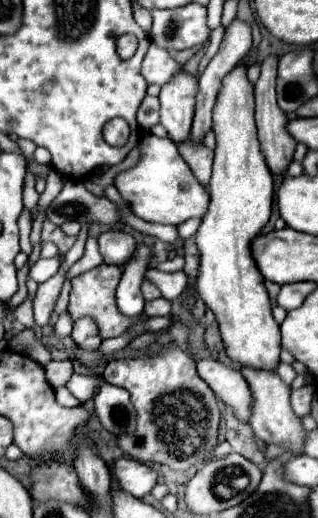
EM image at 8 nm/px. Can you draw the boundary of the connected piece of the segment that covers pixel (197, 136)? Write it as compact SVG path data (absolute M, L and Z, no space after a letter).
M234 18L232 24L226 28L226 34L224 34L224 40L220 44L220 50L216 52L216 56L210 60L210 64L206 66L206 70L200 76L200 92L196 96L196 114L194 114L192 134L190 134L190 138L194 142L202 142L204 140L204 134L212 128L212 106L214 106L214 100L216 100L216 94L218 94L218 88L220 88L222 78L246 56L246 52L250 48L252 48L252 28L250 28L250 24L244 22L244 20Z

